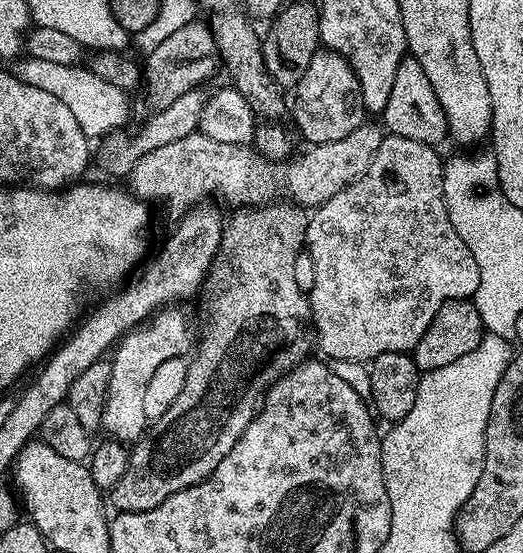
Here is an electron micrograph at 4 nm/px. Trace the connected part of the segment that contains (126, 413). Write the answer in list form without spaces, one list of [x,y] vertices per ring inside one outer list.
[[[170,305],[156,310],[146,322],[140,323],[139,326],[135,326],[124,334],[114,348],[115,359],[110,360],[111,376],[102,430],[108,431],[111,434],[108,436],[120,444],[134,444],[148,426],[147,386],[150,385],[151,378],[170,359],[175,359],[178,355],[185,354],[187,350],[188,352],[192,350],[191,327],[187,324],[187,315],[181,308],[183,307],[179,305]]]

